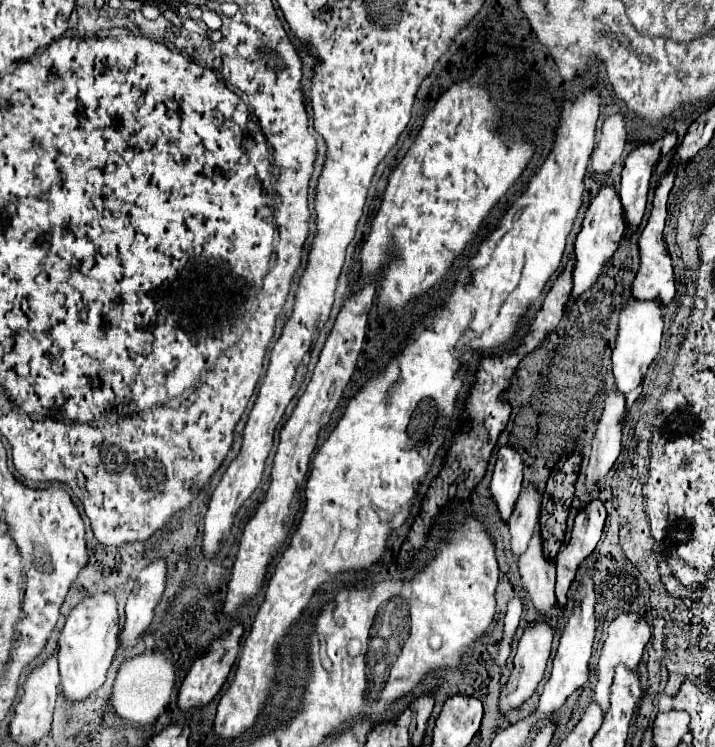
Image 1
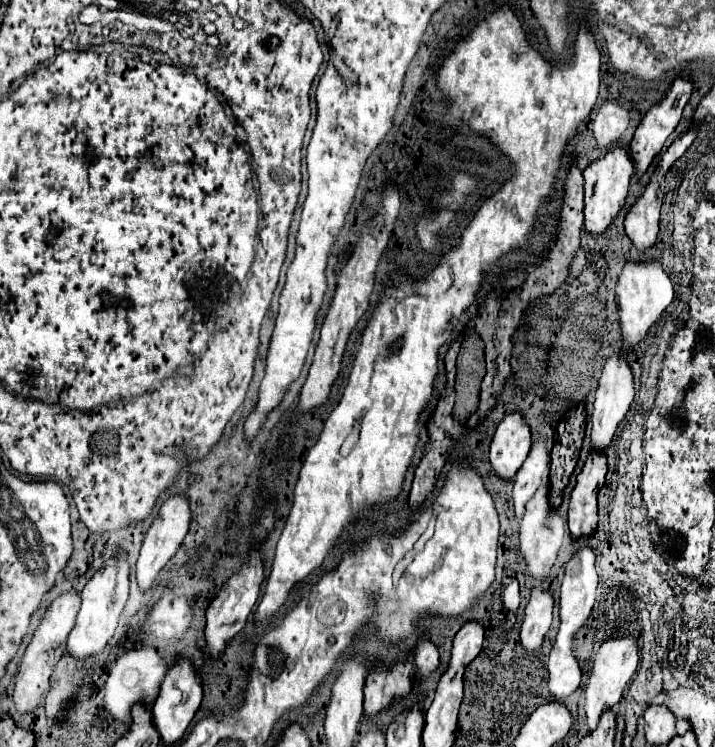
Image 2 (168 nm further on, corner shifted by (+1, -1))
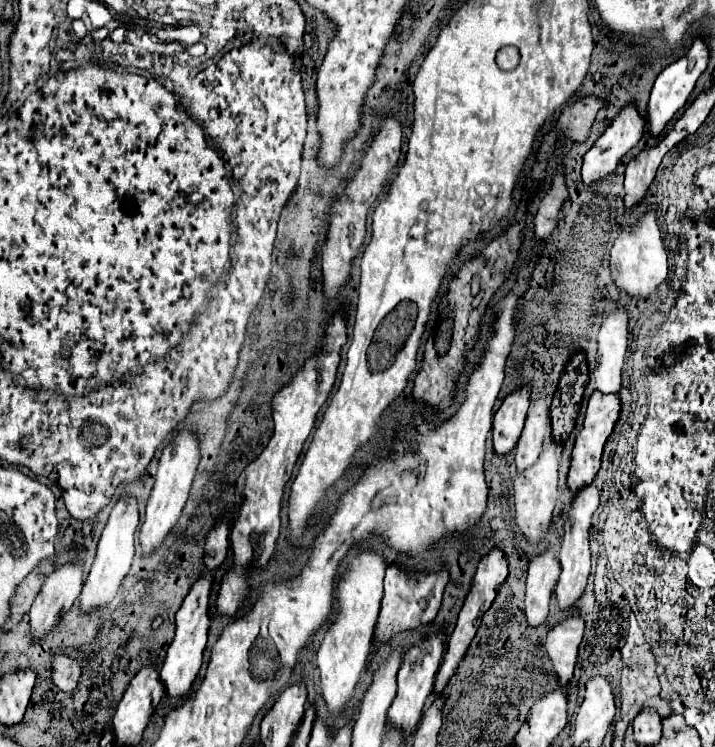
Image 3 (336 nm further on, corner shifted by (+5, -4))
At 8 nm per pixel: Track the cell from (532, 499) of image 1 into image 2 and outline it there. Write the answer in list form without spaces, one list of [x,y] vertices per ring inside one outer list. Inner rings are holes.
[[[535,441],[531,453],[513,481],[513,503],[515,503],[515,519],[519,521],[525,513],[525,505],[535,495],[535,491],[543,483],[543,473],[549,469],[549,453],[545,441]]]

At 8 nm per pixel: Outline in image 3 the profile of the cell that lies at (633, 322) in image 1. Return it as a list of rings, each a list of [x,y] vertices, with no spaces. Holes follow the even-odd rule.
[[[647,210],[639,222],[621,230],[611,248],[611,274],[615,284],[631,296],[649,298],[659,284],[667,278],[667,252],[661,240],[661,232],[655,222],[655,214]]]

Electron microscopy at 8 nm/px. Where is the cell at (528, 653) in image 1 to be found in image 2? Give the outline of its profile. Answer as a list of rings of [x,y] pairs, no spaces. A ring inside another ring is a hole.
[[[533,589],[531,599],[525,607],[525,619],[521,625],[521,643],[525,651],[539,651],[543,639],[551,627],[553,597],[549,591]]]

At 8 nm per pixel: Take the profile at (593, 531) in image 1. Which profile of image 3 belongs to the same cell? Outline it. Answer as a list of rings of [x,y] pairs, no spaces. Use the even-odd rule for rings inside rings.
[[[595,390],[591,394],[589,404],[587,404],[587,414],[583,420],[583,428],[581,428],[581,432],[575,440],[573,452],[571,452],[571,468],[569,468],[569,476],[567,476],[567,486],[571,488],[571,492],[575,488],[581,488],[583,484],[593,482],[593,478],[599,470],[599,464],[601,464],[601,452],[605,446],[605,440],[613,432],[613,426],[619,418],[619,412],[621,412],[621,400],[617,394],[603,394],[599,390]]]

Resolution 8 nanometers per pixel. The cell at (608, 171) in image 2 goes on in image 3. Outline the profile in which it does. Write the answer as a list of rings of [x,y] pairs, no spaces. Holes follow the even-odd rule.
[[[629,102],[609,122],[599,140],[583,158],[583,182],[607,178],[615,172],[623,154],[631,150],[645,132],[645,118],[639,114],[635,102]]]

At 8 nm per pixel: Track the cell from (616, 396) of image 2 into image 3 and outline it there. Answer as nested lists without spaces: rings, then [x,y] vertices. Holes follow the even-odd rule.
[[[615,308],[599,328],[597,368],[593,374],[597,390],[605,394],[619,394],[621,388],[621,368],[627,352],[627,322],[627,310]]]

